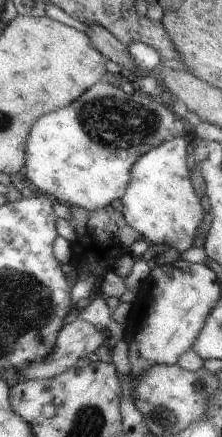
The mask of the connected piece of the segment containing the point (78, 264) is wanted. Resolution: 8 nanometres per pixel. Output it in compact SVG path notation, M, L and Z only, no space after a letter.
M112 204L87 211L83 208L67 205L70 209L68 223L74 231L74 241L70 242L72 257L69 261L74 271L66 275L66 279L75 284L79 276L91 274L96 278L104 278L107 272L114 271L114 261L122 255L130 255L129 248L132 243L143 240L134 229L131 229L124 220L124 217L113 209Z

